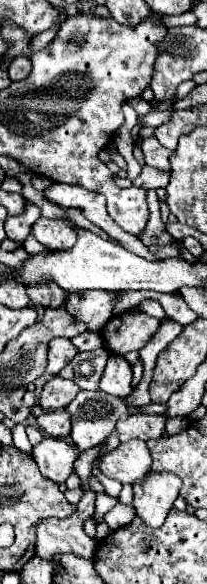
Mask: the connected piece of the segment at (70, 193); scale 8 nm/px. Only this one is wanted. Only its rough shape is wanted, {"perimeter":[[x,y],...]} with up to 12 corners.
{"perimeter":[[51,183],[43,189],[55,205],[79,209],[87,221],[121,247],[159,261],[139,237],[109,219],[103,195],[85,187]]}

